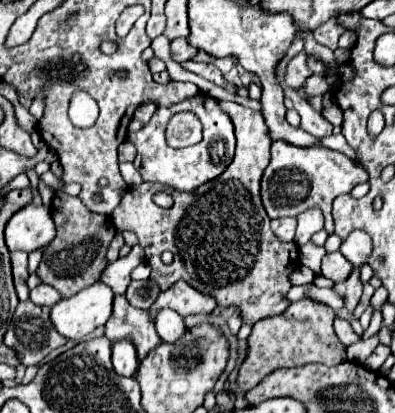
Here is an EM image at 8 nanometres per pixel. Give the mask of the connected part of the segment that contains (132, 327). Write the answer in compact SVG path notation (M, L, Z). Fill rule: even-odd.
M114 296L114 312L112 320L106 322L106 338L110 342L120 338L132 340L138 350L138 360L142 360L162 342L156 334L156 328L152 326L148 310L134 308L126 296Z

